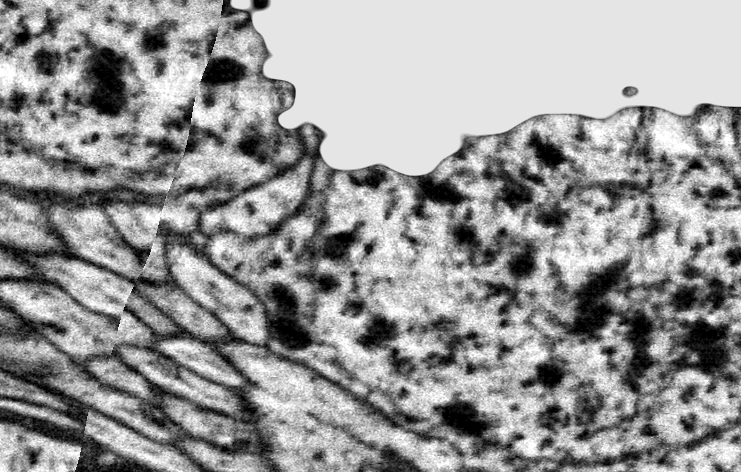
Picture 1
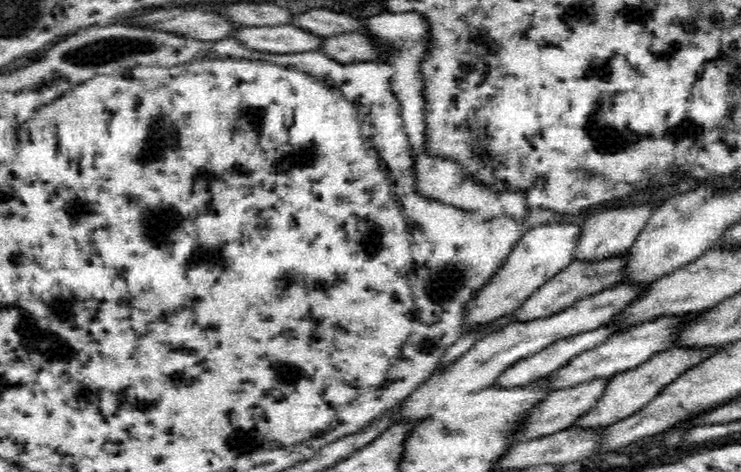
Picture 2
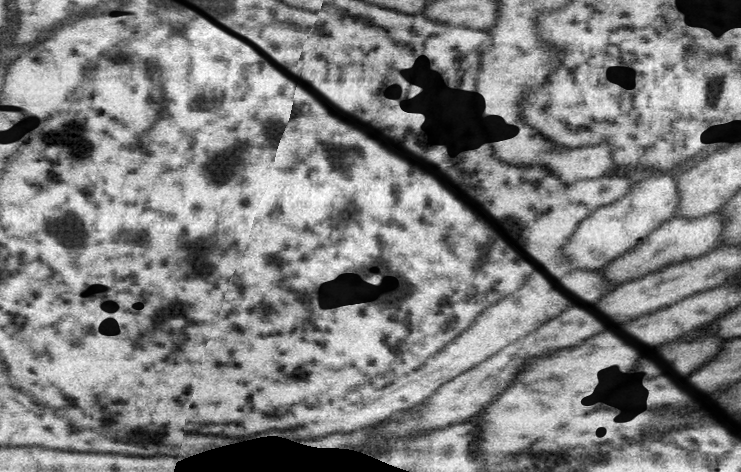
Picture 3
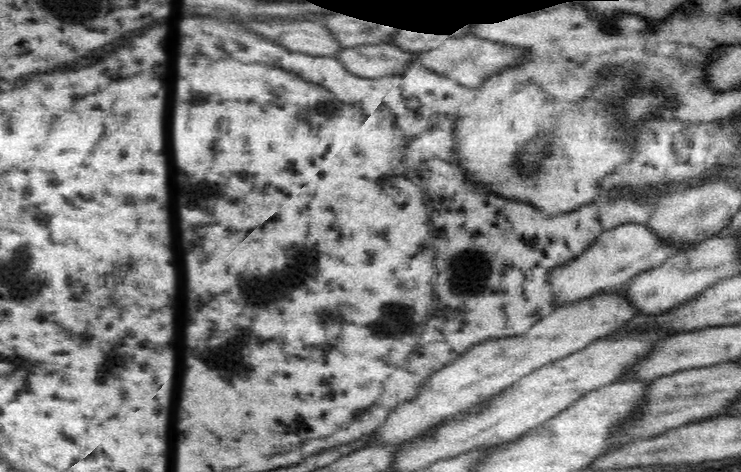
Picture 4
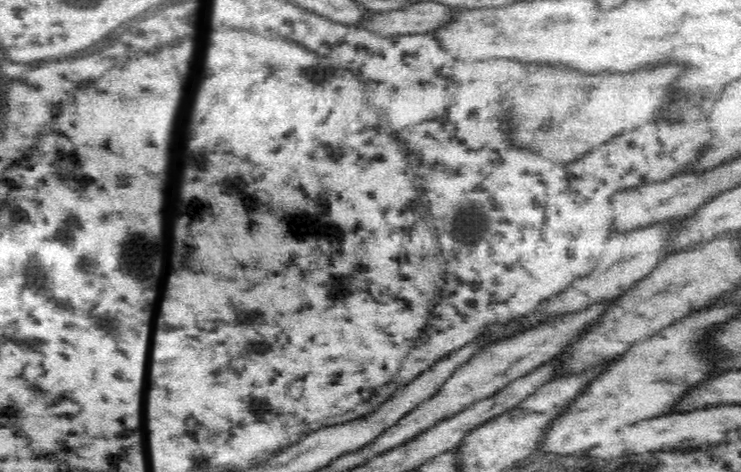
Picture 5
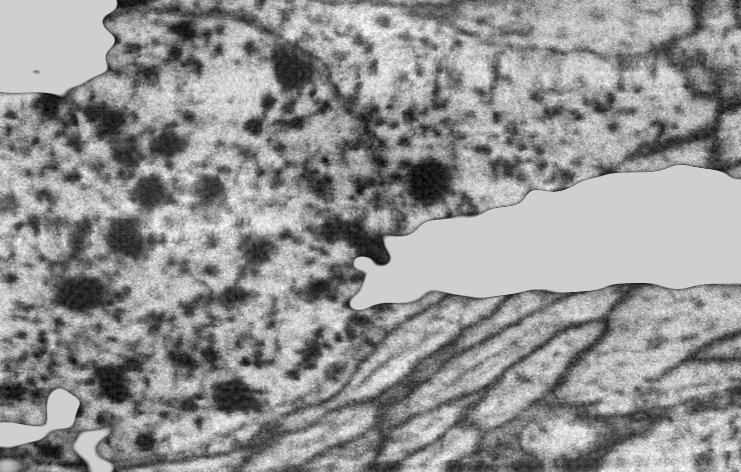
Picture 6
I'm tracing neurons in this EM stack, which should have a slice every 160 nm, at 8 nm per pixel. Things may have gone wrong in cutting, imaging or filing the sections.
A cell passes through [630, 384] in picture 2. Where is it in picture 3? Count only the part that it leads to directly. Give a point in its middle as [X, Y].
[738, 359]

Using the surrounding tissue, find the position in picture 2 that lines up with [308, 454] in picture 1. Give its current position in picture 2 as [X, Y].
[412, 465]

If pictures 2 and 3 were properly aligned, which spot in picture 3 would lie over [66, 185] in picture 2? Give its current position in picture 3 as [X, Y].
[137, 128]

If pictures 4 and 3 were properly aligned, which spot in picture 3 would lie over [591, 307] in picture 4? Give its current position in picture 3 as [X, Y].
[630, 256]

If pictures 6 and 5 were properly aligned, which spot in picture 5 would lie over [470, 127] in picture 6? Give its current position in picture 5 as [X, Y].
[515, 152]

